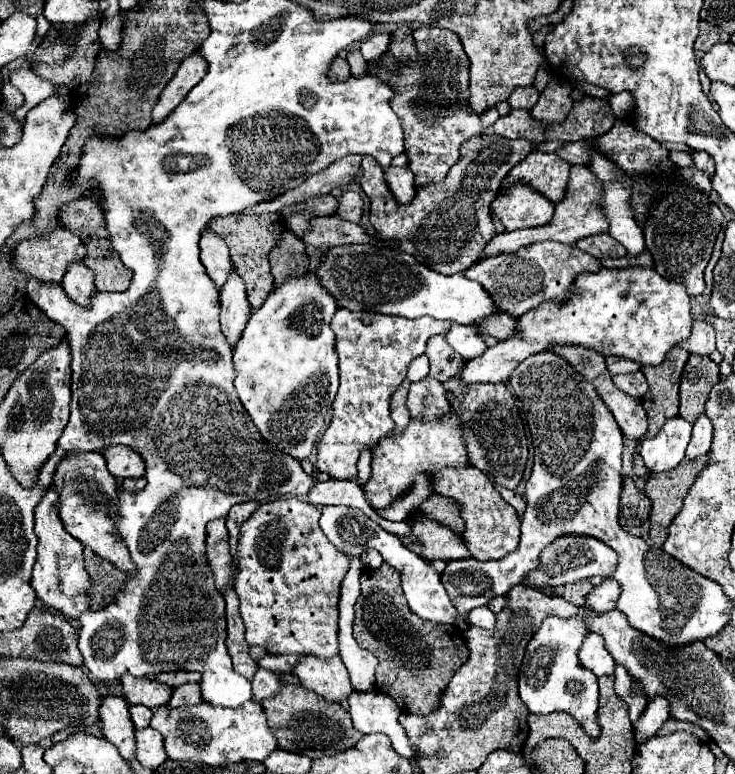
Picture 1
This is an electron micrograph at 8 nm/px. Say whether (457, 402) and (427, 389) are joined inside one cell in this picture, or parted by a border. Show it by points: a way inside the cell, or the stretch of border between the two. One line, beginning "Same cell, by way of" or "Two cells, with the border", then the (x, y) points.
Two cells, with the border (443, 383), (444, 389), (448, 392), (451, 401), (450, 406)

